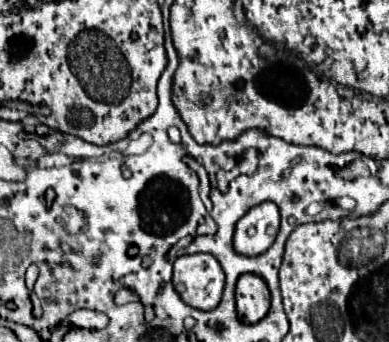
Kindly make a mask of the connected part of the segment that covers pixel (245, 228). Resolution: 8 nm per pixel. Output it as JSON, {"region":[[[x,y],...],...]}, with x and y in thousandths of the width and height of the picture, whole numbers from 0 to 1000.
{"region":[[[674,591],[643,608],[607,655],[602,731],[627,749],[684,737],[720,667],[720,614],[704,591]]]}

